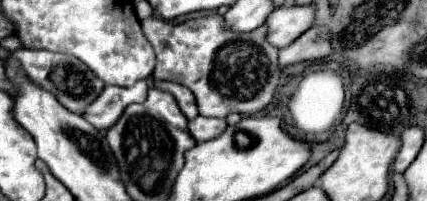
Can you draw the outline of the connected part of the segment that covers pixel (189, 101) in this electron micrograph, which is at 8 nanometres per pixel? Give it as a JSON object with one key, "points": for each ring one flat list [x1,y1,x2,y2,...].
{"points":[[153,81,153,85,155,85,157,89,161,89,161,91,171,93,171,95,175,97,179,109,183,111,183,115,185,115,187,119,193,119,193,117,197,115,195,97,193,97,193,93,191,93,187,87,179,85,179,83,173,83,173,81]]}

